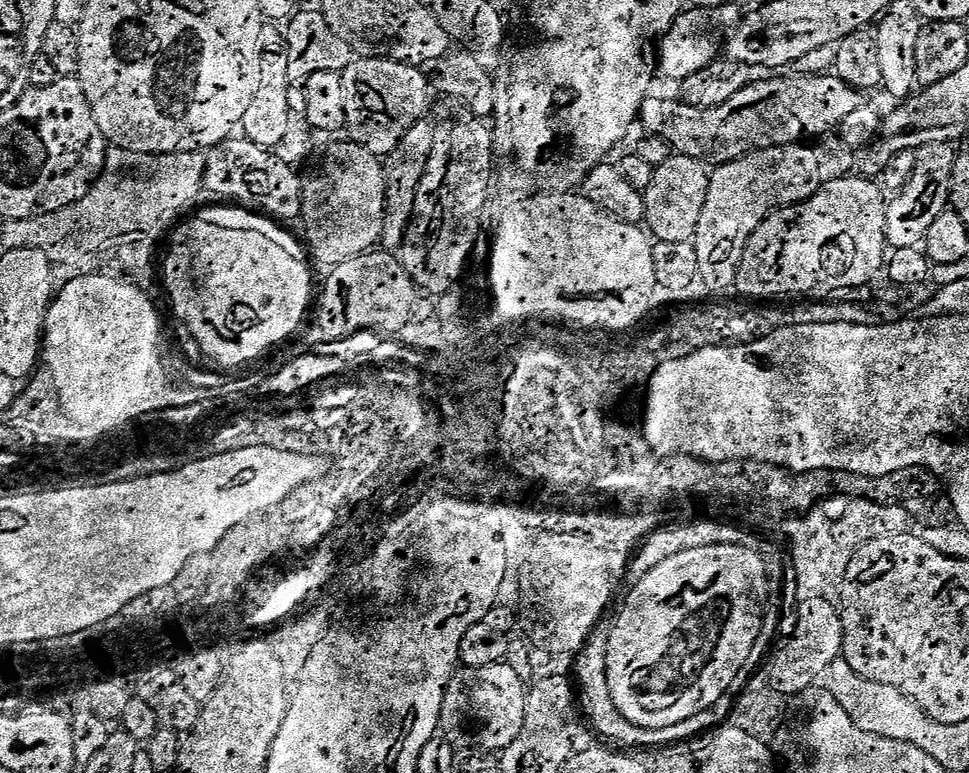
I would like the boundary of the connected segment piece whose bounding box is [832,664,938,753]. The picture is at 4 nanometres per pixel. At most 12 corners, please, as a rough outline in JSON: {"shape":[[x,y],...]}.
{"shape":[[836,664],[838,706],[862,731],[931,753],[938,734],[912,698]]}

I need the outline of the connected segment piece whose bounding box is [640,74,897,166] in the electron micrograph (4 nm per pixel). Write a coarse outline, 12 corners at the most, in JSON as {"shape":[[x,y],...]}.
{"shape":[[834,74],[753,79],[724,104],[652,94],[675,155],[719,166],[839,129],[883,87]]}

